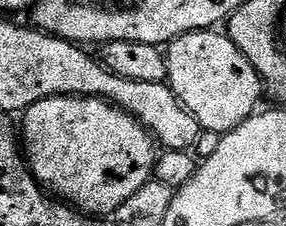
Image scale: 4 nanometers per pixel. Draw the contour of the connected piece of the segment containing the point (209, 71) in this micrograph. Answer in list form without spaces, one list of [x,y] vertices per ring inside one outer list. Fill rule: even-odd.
[[[221,30],[189,31],[165,48],[166,83],[182,102],[182,107],[202,127],[220,136],[235,131],[245,119],[259,110],[264,84],[254,66],[236,49],[229,34]]]

